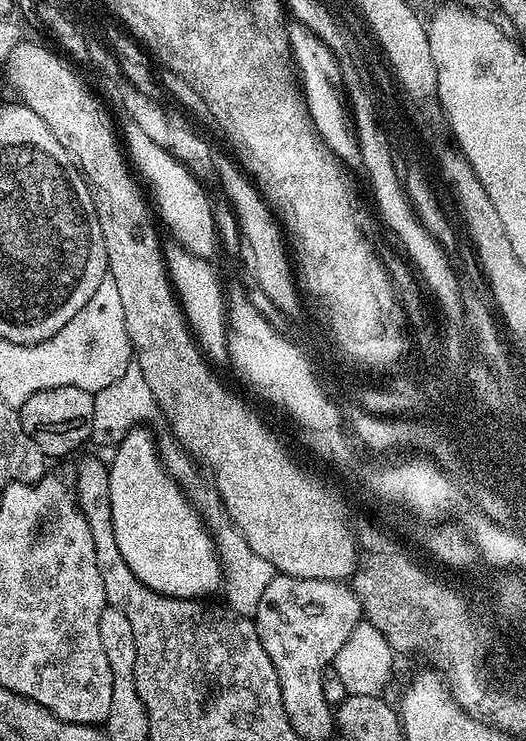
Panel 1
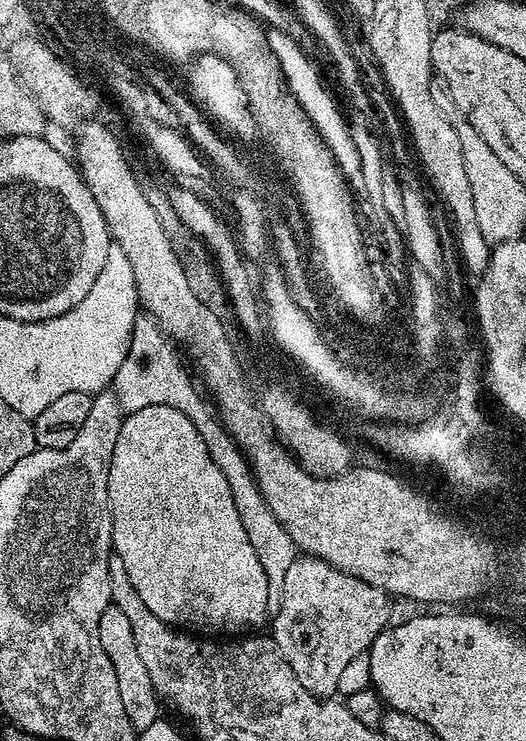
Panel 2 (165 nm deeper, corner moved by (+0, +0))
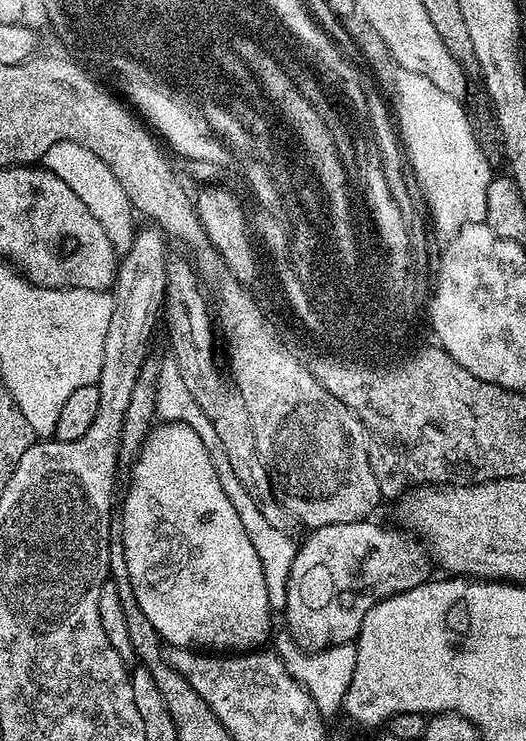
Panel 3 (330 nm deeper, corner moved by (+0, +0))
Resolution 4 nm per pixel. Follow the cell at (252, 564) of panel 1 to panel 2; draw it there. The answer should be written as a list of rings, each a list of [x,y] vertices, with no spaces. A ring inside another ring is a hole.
[[[147,314],[136,315],[130,350],[126,350],[126,358],[122,366],[118,366],[118,374],[114,381],[114,391],[120,408],[127,414],[142,410],[142,406],[165,404],[174,406],[174,410],[182,410],[182,414],[186,414],[186,418],[194,422],[194,430],[202,434],[202,442],[206,442],[210,458],[214,458],[218,470],[222,470],[226,483],[230,485],[230,494],[234,494],[238,518],[242,518],[242,526],[254,546],[254,554],[258,554],[258,562],[262,562],[262,570],[266,572],[269,609],[275,610],[280,605],[282,582],[286,582],[286,570],[290,570],[298,555],[296,543],[290,538],[290,534],[286,534],[282,522],[274,518],[270,506],[266,506],[247,457],[229,435],[213,405],[205,399],[202,392],[200,397],[199,390],[192,385],[187,370],[180,365],[179,355],[181,356],[181,353],[177,345],[169,340],[154,317]]]

